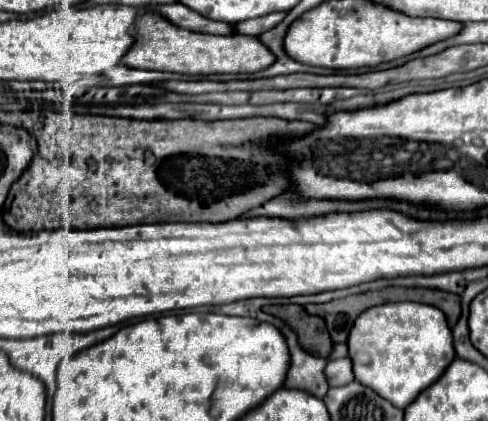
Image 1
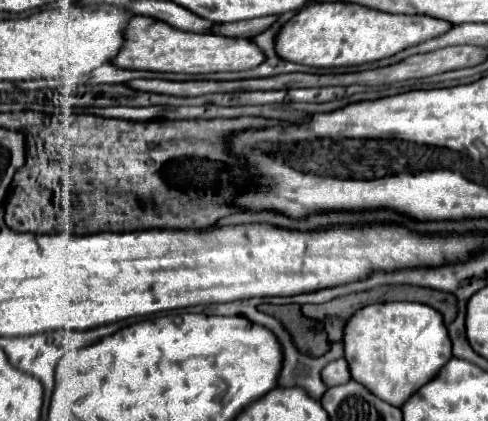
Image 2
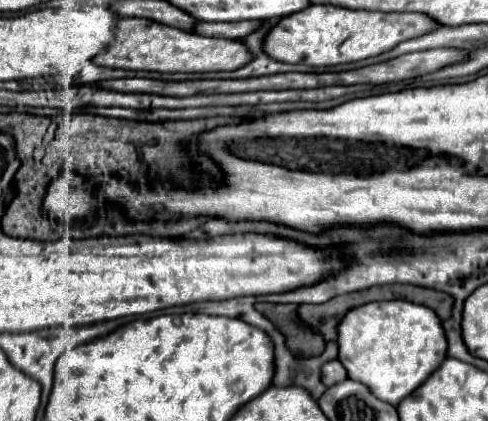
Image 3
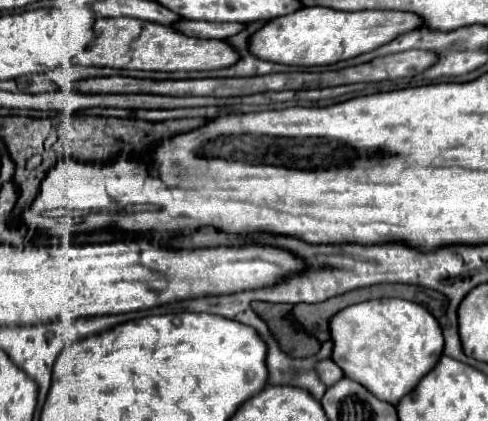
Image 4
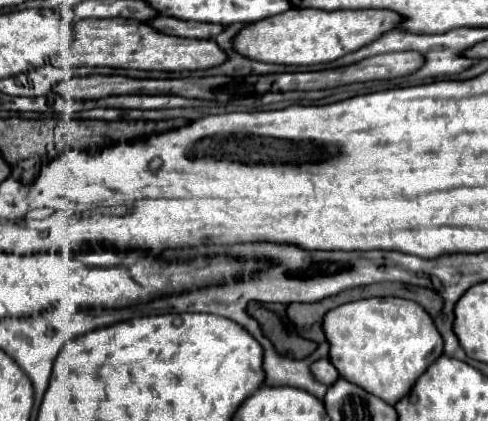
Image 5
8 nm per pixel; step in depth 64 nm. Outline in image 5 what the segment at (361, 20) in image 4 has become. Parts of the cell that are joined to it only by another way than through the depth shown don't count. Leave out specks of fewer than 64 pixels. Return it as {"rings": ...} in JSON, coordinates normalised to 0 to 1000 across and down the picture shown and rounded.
{"rings":[[[598,19],[578,33],[529,48],[500,62],[480,90],[475,109],[488,128],[529,147],[586,152],[586,157],[643,157],[680,147],[713,124],[725,124],[766,90],[807,71],[824,43],[799,24],[648,24]]]}

